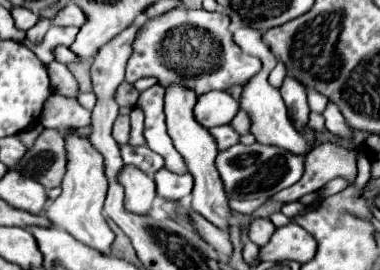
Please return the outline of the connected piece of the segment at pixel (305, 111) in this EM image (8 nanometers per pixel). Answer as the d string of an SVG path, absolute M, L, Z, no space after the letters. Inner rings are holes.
M287 76L281 86L281 96L285 100L285 106L287 106L296 128L307 128L311 110L307 104L307 94L305 94L303 84L297 84L297 80Z

